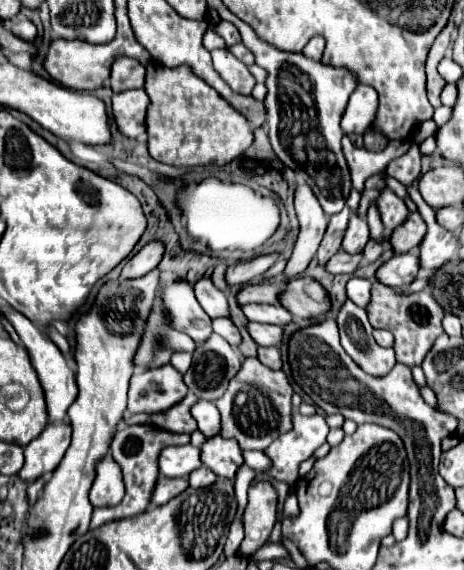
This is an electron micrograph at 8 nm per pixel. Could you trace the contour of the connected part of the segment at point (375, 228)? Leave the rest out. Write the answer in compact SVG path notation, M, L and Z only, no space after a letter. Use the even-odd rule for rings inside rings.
M372 202L370 204L370 208L368 208L368 224L370 224L370 236L374 238L374 240L378 240L378 242L382 242L382 222L380 222L380 212L378 212L378 208L376 208L376 202Z

